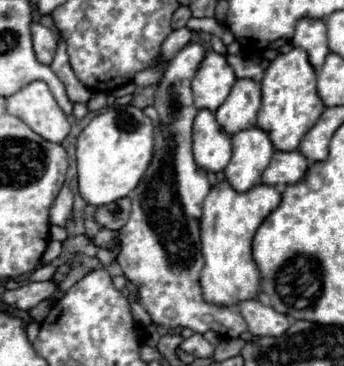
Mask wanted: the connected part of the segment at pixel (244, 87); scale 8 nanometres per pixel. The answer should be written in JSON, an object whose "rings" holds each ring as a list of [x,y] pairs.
{"rings":[[[237,80],[227,96],[227,100],[215,112],[219,126],[229,134],[253,128],[257,120],[257,110],[261,106],[261,88],[253,80]]]}

